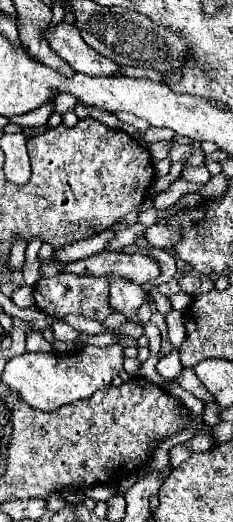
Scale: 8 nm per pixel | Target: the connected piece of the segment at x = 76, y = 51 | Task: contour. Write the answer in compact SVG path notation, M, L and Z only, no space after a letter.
M60 22L58 26L50 26L48 30L48 42L52 50L66 60L76 72L88 74L88 76L120 76L122 66L108 60L106 56L100 56L94 48L90 48L76 26Z

